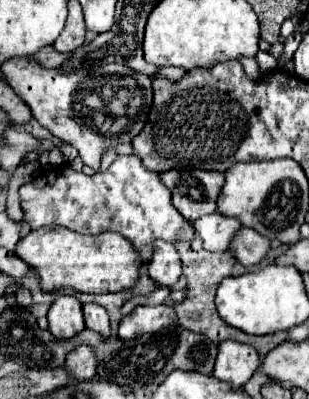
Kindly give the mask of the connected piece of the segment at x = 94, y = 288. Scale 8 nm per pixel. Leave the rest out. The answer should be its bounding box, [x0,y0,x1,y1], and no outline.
[16,226,142,294]

